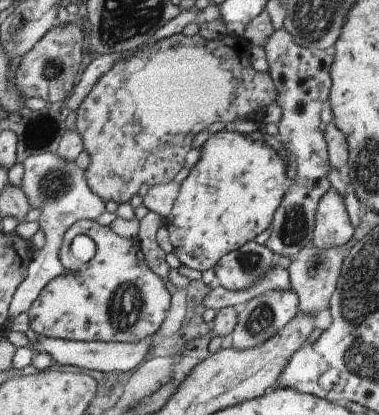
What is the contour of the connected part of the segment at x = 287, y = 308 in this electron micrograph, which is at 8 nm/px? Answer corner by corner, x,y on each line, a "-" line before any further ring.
291,289
268,290
247,300
244,308
237,313
237,321
226,339
226,345
235,349
247,349
259,345
264,339
278,332
298,311
297,296

